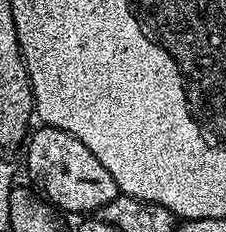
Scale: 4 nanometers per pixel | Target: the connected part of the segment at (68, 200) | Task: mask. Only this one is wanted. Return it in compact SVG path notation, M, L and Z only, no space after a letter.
M40 125L38 129L39 131L37 131L36 134L34 131L25 142L25 147L27 146L27 174L35 181L35 184L33 183L34 189L38 191L55 210L59 212L68 210L69 213L75 214L74 216L87 216L92 212L97 212L102 206L109 204L109 200L113 200L119 195L120 192L117 188L117 184L113 180L113 176L109 176L109 171L101 165L101 160L97 160L97 156L93 156L93 152L89 152L89 148L85 148L85 144L81 144L81 140L77 140L77 136L69 136L69 132L61 132L61 128L53 128L52 126Z

